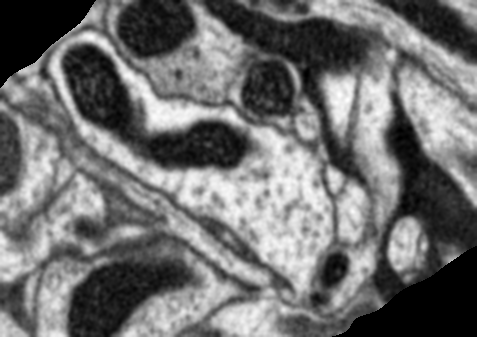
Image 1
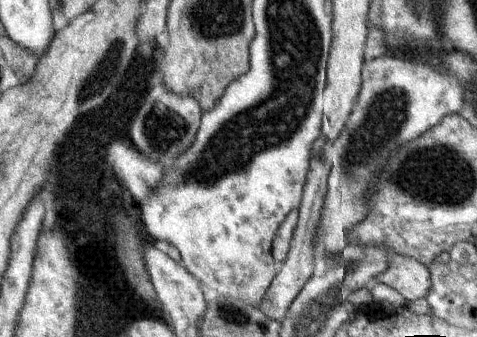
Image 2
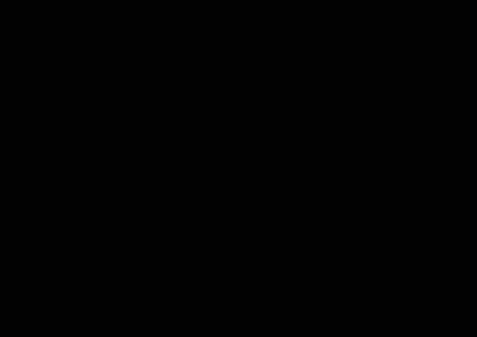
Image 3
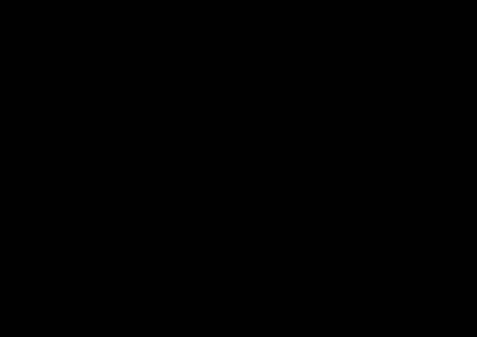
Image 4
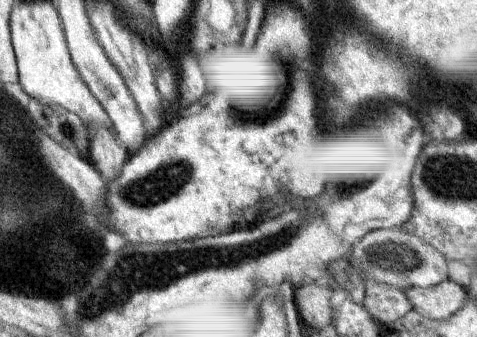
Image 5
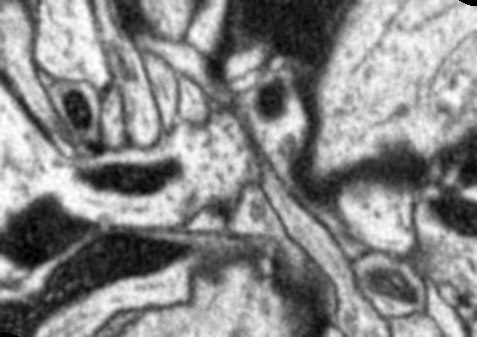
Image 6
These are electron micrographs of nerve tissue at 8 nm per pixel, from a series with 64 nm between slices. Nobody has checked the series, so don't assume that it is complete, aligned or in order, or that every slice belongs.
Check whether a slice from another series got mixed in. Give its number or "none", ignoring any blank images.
none

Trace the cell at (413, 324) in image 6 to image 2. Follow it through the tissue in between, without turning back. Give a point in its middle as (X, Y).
(410, 278)

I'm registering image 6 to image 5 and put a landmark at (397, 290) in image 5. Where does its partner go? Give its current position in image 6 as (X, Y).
(375, 315)

